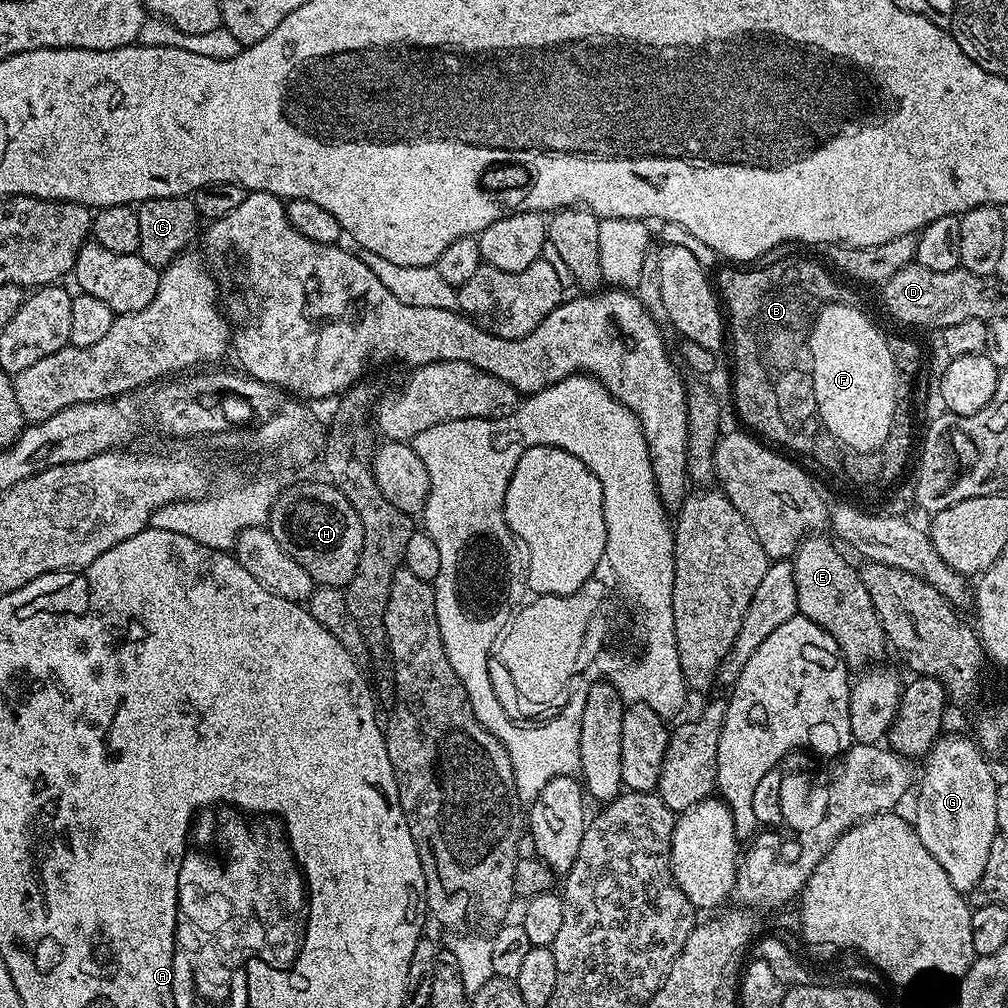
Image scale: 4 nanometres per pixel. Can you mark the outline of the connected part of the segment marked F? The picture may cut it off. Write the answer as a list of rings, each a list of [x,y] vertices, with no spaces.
[[[828,308],[828,312],[820,316],[820,324],[816,324],[816,336],[812,336],[812,348],[816,352],[816,396],[820,396],[828,428],[832,428],[840,440],[856,444],[856,448],[876,448],[876,444],[884,440],[884,432],[888,432],[888,419],[892,417],[891,411],[898,403],[898,373],[894,358],[888,352],[889,341],[882,332],[868,329],[870,319],[867,311],[856,316],[856,312],[848,312],[848,308]]]

